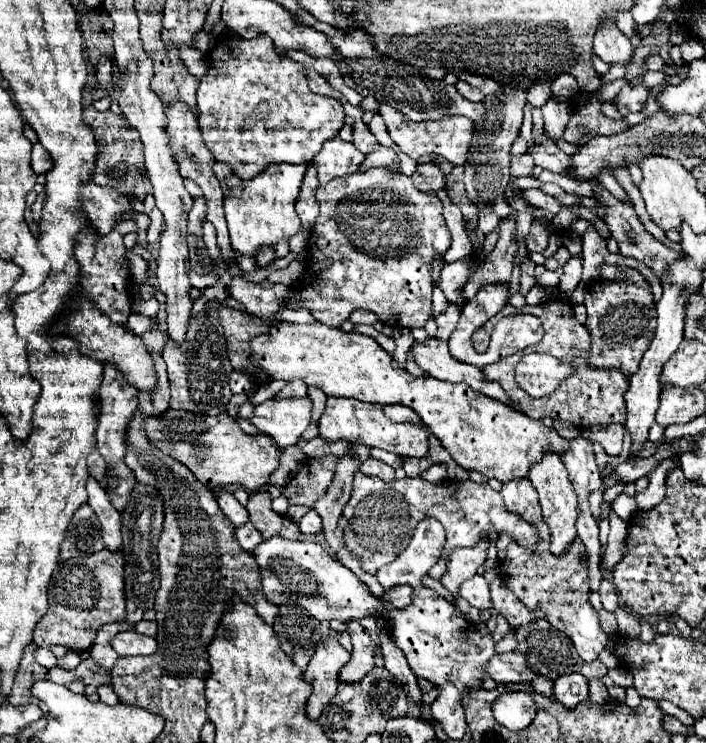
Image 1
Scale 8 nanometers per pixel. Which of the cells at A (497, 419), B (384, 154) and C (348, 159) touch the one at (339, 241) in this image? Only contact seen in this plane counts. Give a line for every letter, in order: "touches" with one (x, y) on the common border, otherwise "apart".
A: touches (327, 325)
B: touches (380, 166)
C: touches (339, 177)

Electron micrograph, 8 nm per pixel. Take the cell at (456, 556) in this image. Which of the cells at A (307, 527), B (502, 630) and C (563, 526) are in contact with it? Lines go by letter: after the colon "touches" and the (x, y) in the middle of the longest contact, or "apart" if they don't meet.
A: apart
B: apart
C: apart

